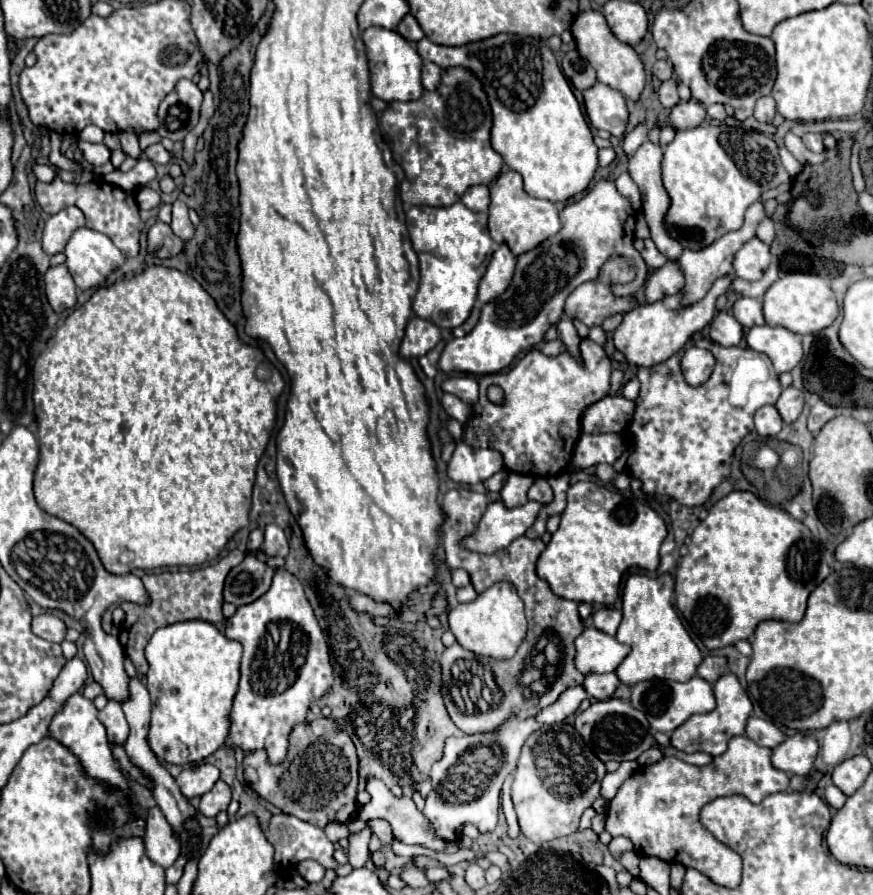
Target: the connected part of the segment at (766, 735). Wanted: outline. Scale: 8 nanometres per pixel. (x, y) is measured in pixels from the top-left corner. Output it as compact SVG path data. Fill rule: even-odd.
M760 717L748 719L746 735L754 743L758 743L762 747L770 747L770 749L774 749L776 745L780 745L780 741L784 741L784 733L772 721L766 721L766 719L760 719Z

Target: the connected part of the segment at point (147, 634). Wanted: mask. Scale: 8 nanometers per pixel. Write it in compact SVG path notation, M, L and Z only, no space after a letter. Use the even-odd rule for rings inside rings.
M234 549L224 559L220 559L214 565L194 569L194 571L164 571L158 575L144 575L142 581L150 593L150 605L136 605L136 603L122 603L122 609L126 611L126 617L120 625L120 645L124 647L124 653L130 657L132 665L136 667L138 675L146 675L148 663L144 659L144 647L150 641L152 633L160 627L188 621L188 619L202 619L210 623L220 623L224 619L222 615L222 585L232 567L236 567L244 559L244 553Z

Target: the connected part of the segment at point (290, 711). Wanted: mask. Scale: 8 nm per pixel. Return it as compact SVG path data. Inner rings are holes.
M278 569L268 593L252 601L252 605L238 607L234 617L228 619L226 637L244 645L242 677L232 705L232 727L226 743L244 751L266 749L270 761L280 763L286 757L292 727L304 723L310 703L332 687L328 643L300 581L292 573Z

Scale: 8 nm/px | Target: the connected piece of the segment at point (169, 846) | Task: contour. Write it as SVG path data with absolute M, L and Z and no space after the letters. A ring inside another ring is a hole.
M152 807L146 815L146 855L160 867L170 867L180 855L180 841L172 827L164 819L158 807Z

